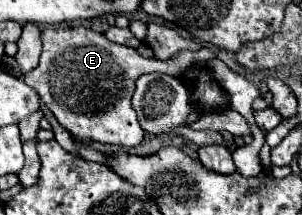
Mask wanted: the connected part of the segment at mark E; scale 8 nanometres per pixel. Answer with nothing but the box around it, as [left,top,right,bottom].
[23,25,215,147]

